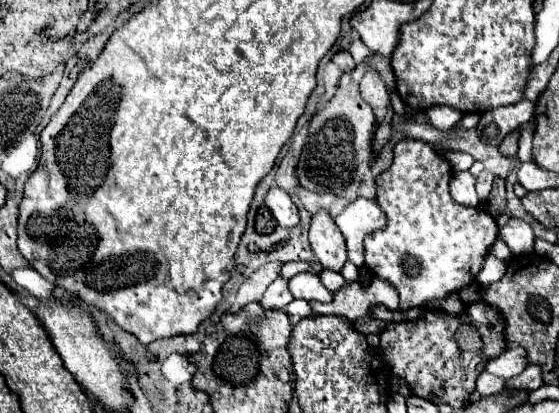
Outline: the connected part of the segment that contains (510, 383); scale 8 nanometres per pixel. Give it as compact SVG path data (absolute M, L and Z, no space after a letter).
M528 365L514 379L506 381L506 389L528 389L528 391L534 391L538 387L542 387L542 373L540 373L540 367L532 367L532 365Z

